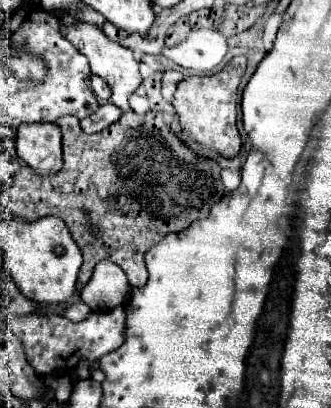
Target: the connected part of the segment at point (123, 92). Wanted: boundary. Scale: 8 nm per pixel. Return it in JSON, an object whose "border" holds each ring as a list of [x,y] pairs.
{"border":[[[65,16],[61,18],[61,36],[67,38],[83,56],[87,56],[89,60],[89,68],[91,68],[91,74],[103,78],[113,96],[111,96],[111,102],[121,110],[121,112],[127,112],[129,110],[129,104],[127,104],[127,98],[139,88],[141,84],[141,72],[139,72],[139,64],[133,56],[133,52],[129,48],[123,48],[119,42],[113,42],[109,40],[103,30],[95,24],[89,24],[89,22],[83,22],[83,20],[77,20],[73,16]]]}

